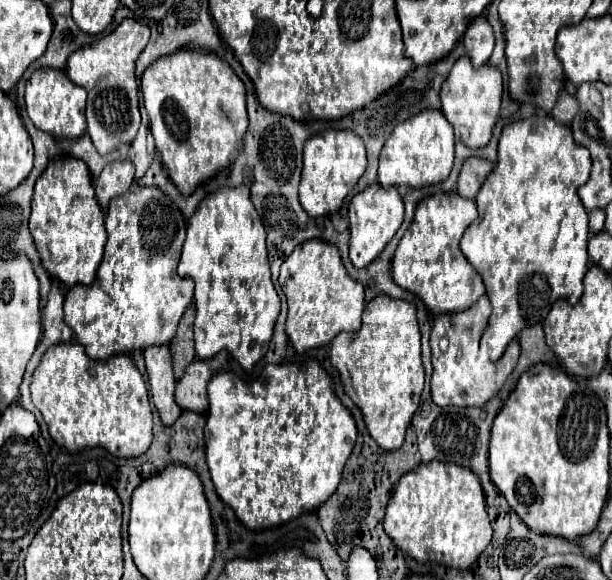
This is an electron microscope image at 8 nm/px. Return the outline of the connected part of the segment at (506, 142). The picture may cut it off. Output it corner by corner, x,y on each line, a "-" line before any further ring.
551,115
531,117
525,121
509,123
499,139
499,159
495,169
485,179
477,207
479,217
467,227
461,237
459,249
481,275
487,297
493,305
489,329
481,337
481,351
497,361
509,341
513,341
525,327
543,323
551,305
559,299
577,303
583,293
583,277
587,273
587,211
581,205
577,189
587,183
591,173
589,149
575,145
569,127
557,123

